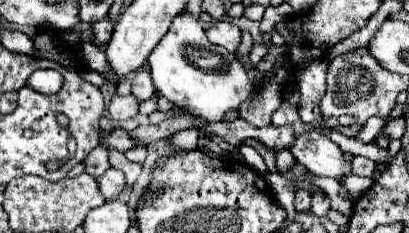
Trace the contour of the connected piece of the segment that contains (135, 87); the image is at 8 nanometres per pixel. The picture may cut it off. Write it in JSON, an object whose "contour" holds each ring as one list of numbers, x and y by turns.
{"contour":[[146,70,136,72,136,74,134,74,134,80,132,80,132,94,138,98,138,102,148,100,154,92,156,92,156,88,154,88,154,84,152,84,150,72,146,72]]}

